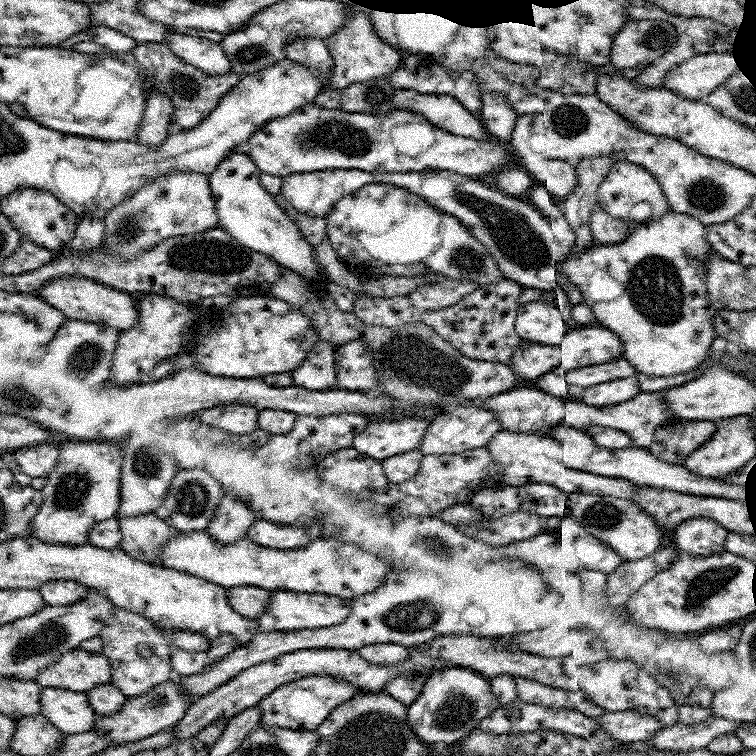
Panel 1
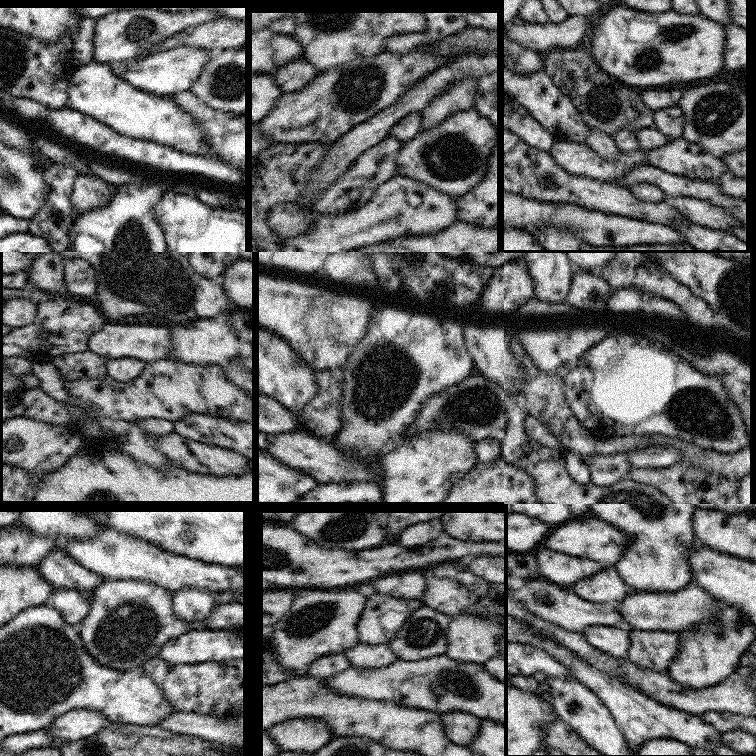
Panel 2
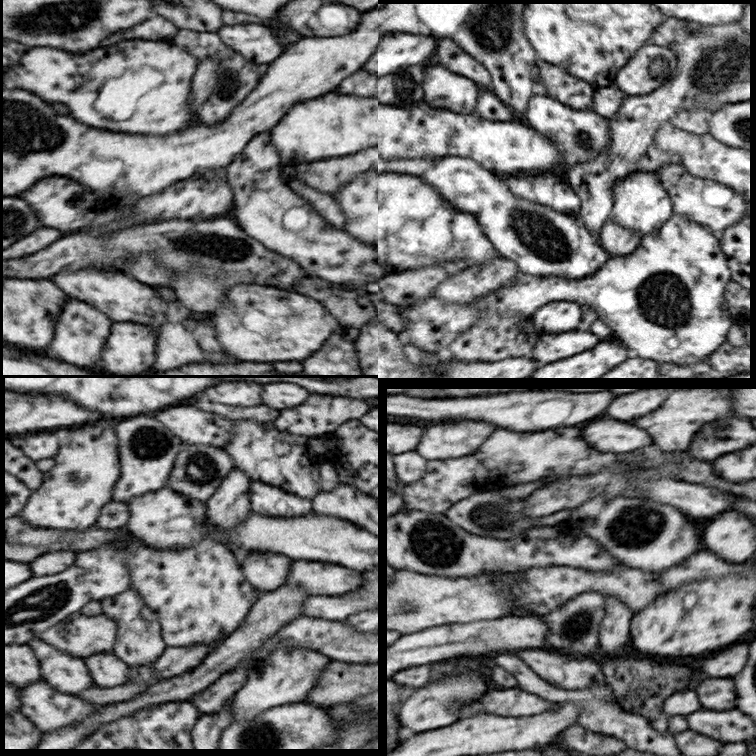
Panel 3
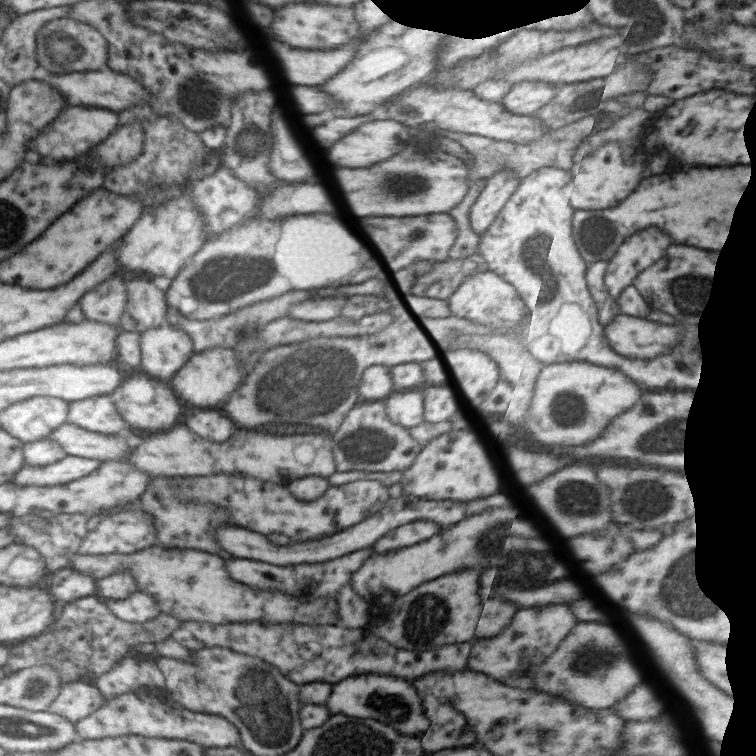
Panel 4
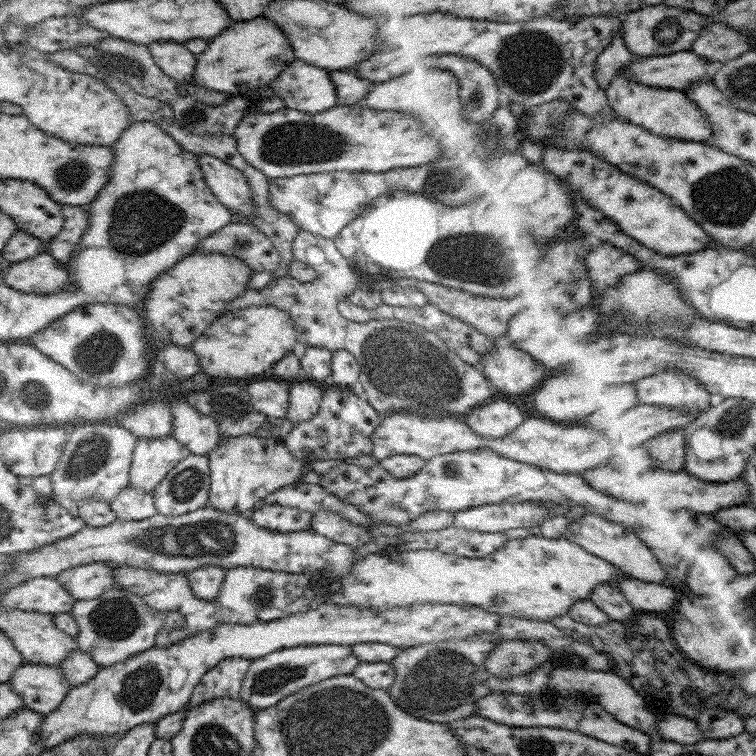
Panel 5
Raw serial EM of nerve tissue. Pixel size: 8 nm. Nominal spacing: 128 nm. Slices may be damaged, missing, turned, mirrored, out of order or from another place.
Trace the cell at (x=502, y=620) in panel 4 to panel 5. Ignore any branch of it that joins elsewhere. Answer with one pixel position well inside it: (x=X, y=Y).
(x=207, y=583)

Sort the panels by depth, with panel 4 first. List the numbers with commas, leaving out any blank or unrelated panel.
4, 5, 2, 1, 3

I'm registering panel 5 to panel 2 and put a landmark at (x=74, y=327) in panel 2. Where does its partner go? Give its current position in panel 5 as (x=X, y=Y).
(x=353, y=424)

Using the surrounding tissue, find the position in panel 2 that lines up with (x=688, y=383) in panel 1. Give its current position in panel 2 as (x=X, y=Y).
(x=671, y=591)

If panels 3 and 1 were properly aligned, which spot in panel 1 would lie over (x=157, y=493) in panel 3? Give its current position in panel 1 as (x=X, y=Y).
(x=153, y=521)

